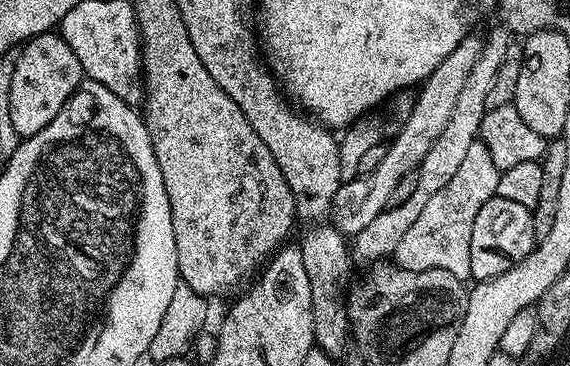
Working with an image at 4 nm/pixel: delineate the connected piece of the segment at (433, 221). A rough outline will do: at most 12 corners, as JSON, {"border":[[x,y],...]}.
{"border":[[481,141],[428,200],[392,259],[471,278],[472,221],[498,194]]}

